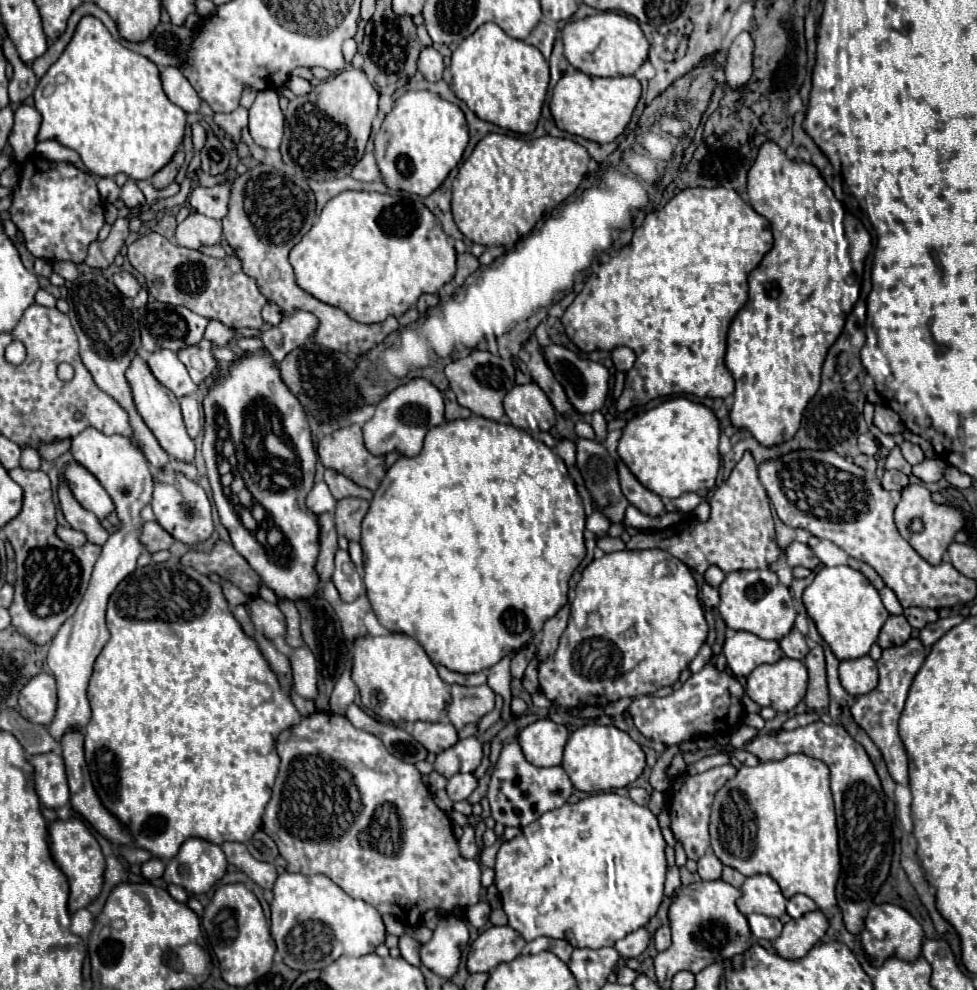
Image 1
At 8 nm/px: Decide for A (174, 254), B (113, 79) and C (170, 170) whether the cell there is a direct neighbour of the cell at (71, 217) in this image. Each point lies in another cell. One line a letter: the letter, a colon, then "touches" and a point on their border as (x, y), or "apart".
A: apart
B: touches (91, 174)
C: apart

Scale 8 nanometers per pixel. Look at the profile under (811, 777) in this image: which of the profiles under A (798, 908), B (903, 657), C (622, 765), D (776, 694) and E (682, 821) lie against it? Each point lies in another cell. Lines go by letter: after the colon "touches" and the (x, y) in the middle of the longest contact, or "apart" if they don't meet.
A: touches (806, 895)
B: apart
C: apart
D: apart
E: touches (711, 807)

